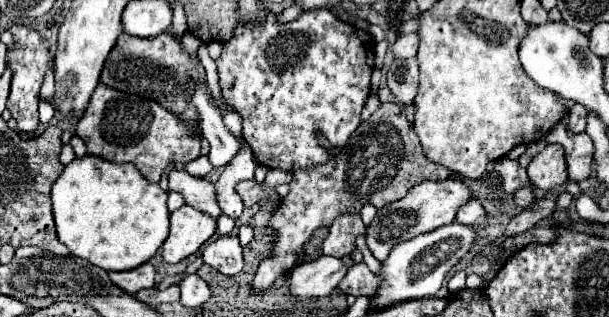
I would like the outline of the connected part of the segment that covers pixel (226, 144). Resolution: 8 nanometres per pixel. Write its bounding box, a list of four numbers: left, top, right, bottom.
[192,82,240,168]

